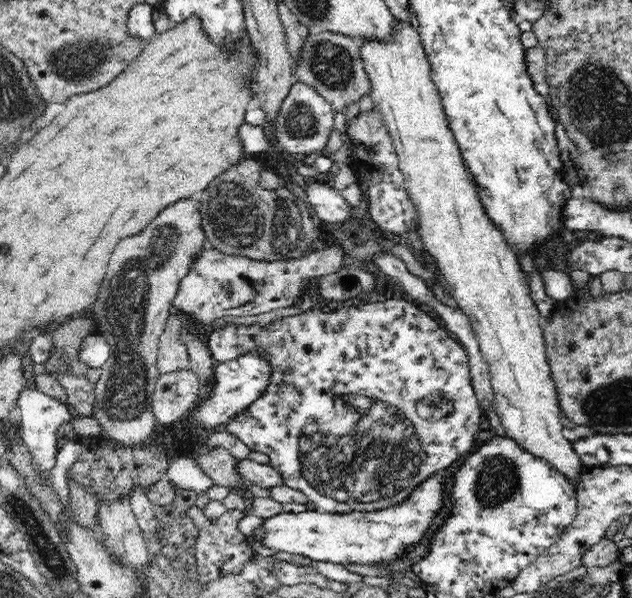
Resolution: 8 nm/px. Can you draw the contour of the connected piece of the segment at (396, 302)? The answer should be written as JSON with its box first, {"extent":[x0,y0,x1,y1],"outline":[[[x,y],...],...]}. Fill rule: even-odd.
{"extent":[207,298,482,514],"outline":[[[395,298],[384,302],[364,303],[362,305],[356,304],[356,306],[345,305],[345,307],[332,310],[328,314],[321,311],[321,309],[314,308],[306,316],[288,316],[275,320],[271,326],[266,328],[230,324],[224,329],[212,332],[210,343],[207,346],[212,350],[212,355],[214,355],[217,362],[236,358],[256,347],[268,351],[268,355],[270,355],[270,359],[274,363],[274,378],[272,378],[270,388],[266,390],[266,394],[262,398],[258,398],[252,406],[237,414],[234,420],[222,428],[238,436],[247,444],[250,450],[268,454],[270,464],[285,475],[286,485],[303,492],[307,496],[307,505],[314,511],[344,514],[353,510],[377,509],[390,503],[397,503],[405,499],[407,494],[410,494],[410,491],[413,491],[416,485],[419,485],[424,479],[436,473],[441,473],[442,470],[451,469],[460,458],[464,458],[468,452],[472,452],[472,448],[477,448],[479,445],[476,444],[476,440],[478,440],[480,430],[482,430],[482,419],[479,413],[477,394],[474,390],[472,365],[470,365],[468,349],[461,340],[456,339],[453,334],[444,330],[438,320],[428,316],[424,310],[419,309],[414,302],[407,298]],[[282,383],[290,383],[290,386],[285,388],[285,386],[281,386]],[[436,393],[444,393],[449,399],[452,399],[454,414],[435,420],[424,420],[416,410],[416,406],[426,402],[426,398]]]}

